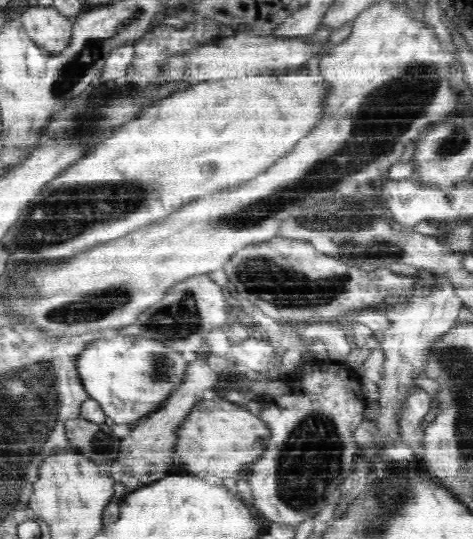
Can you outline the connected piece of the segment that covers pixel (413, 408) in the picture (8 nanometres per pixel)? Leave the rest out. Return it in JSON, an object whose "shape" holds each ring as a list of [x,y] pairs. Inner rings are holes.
{"shape":[[[423,388],[416,389],[410,398],[407,398],[406,406],[401,415],[401,438],[412,450],[417,452],[419,447],[425,445],[425,416],[431,411],[433,398]]]}

